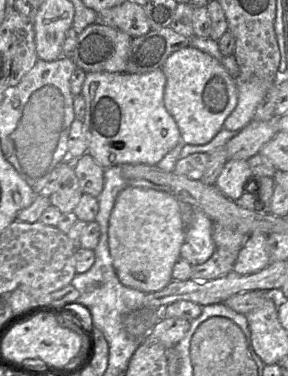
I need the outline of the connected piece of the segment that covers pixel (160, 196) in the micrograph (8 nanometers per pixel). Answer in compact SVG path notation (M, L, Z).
M128 186L116 198L109 219L108 244L120 282L132 289L153 293L172 280L172 271L186 242L180 201L171 193Z

